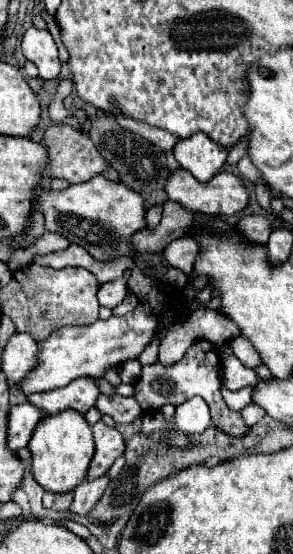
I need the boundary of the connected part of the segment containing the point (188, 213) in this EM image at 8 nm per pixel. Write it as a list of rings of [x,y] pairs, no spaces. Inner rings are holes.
[[[165,201],[163,205],[163,217],[157,227],[139,231],[131,239],[137,247],[137,255],[145,257],[151,251],[159,251],[161,247],[169,245],[171,241],[185,237],[195,221],[195,213],[175,201]]]

